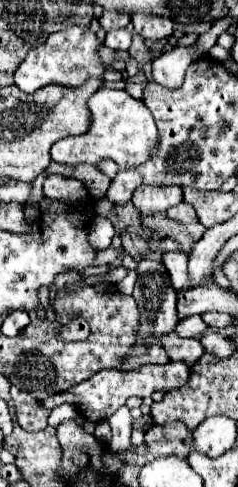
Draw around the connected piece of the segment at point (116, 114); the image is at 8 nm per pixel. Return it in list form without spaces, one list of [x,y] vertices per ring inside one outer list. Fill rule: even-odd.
[[[100,87],[88,101],[90,113],[92,113],[92,125],[88,133],[78,137],[60,139],[52,145],[52,159],[60,161],[64,165],[78,165],[78,163],[90,163],[94,165],[100,159],[114,159],[120,167],[132,167],[140,165],[144,159],[148,159],[150,151],[154,149],[158,141],[158,131],[154,125],[154,119],[144,107],[142,101],[132,99],[126,91]]]

